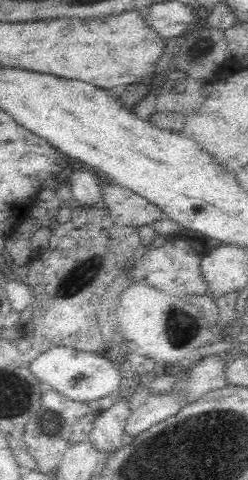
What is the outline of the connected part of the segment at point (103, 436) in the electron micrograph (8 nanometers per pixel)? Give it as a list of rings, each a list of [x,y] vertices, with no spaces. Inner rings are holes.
[[[117,397],[117,400],[107,410],[97,410],[89,440],[93,442],[98,451],[105,453],[122,446],[125,425],[131,413],[128,398],[122,397]]]

